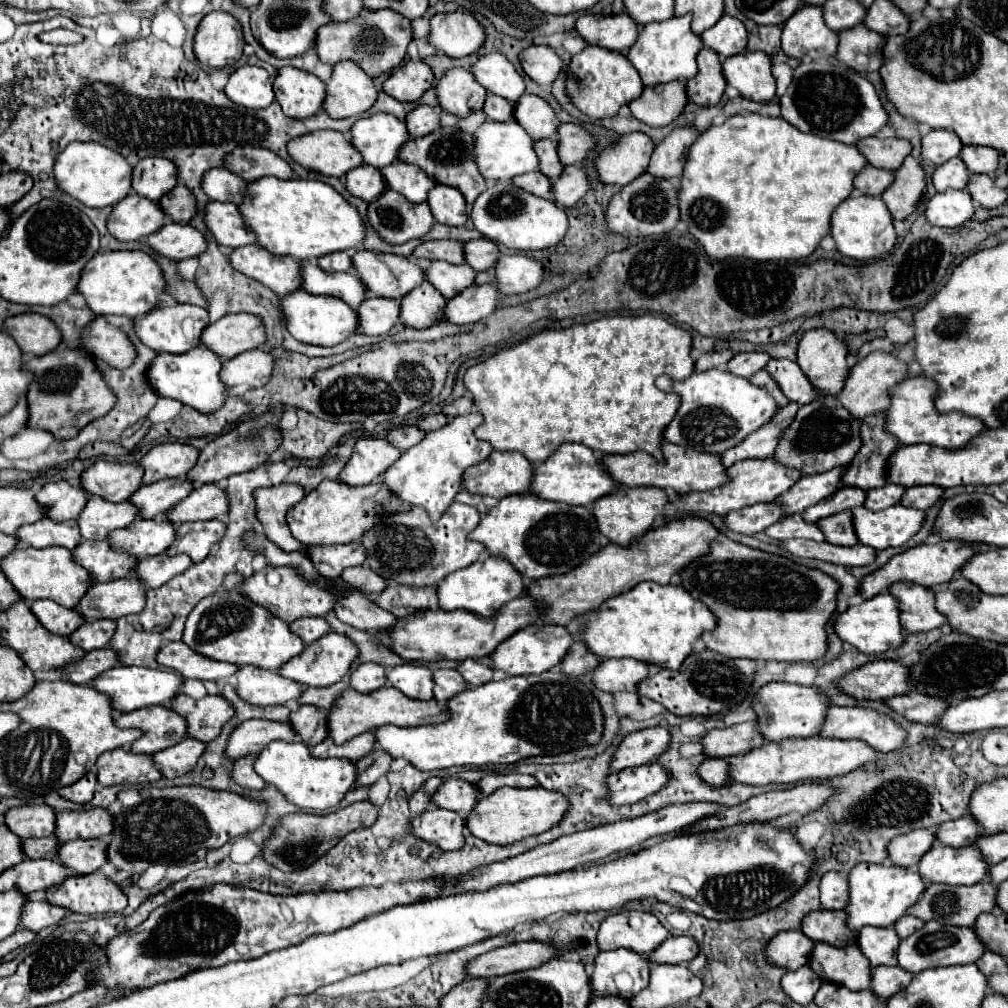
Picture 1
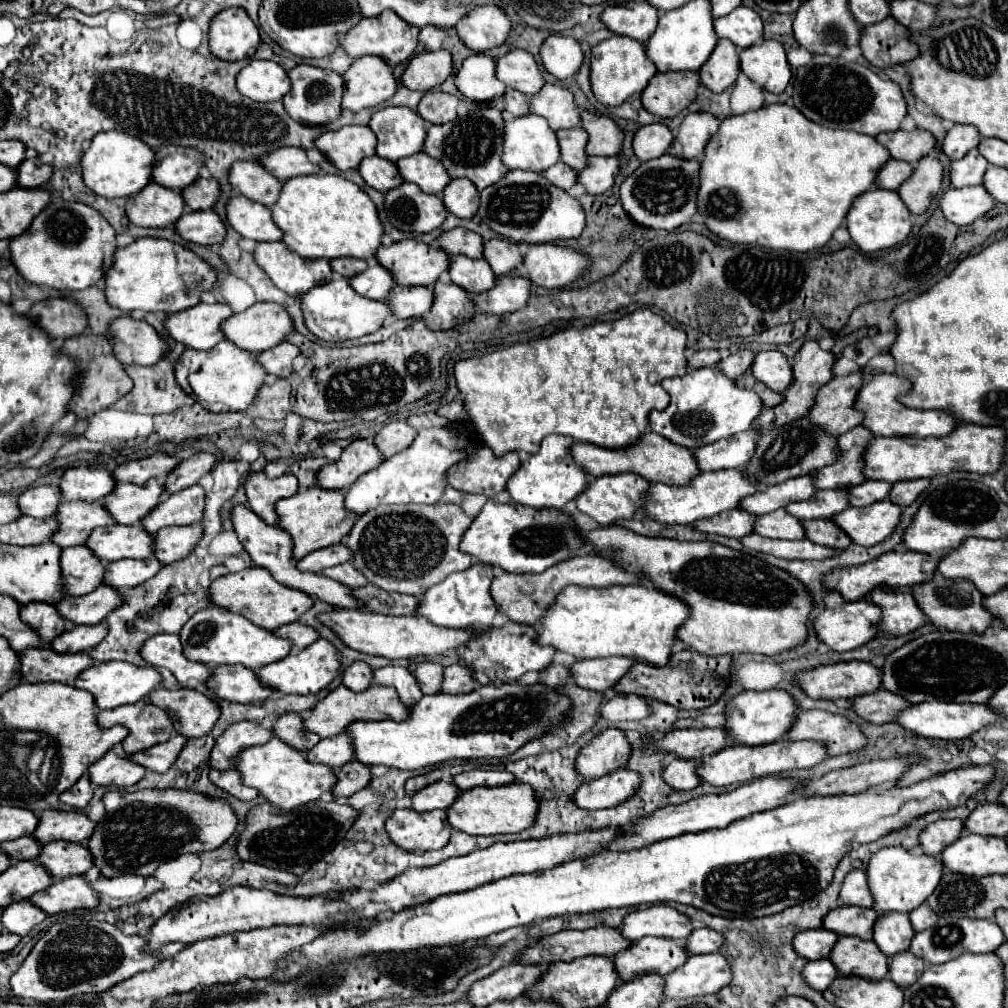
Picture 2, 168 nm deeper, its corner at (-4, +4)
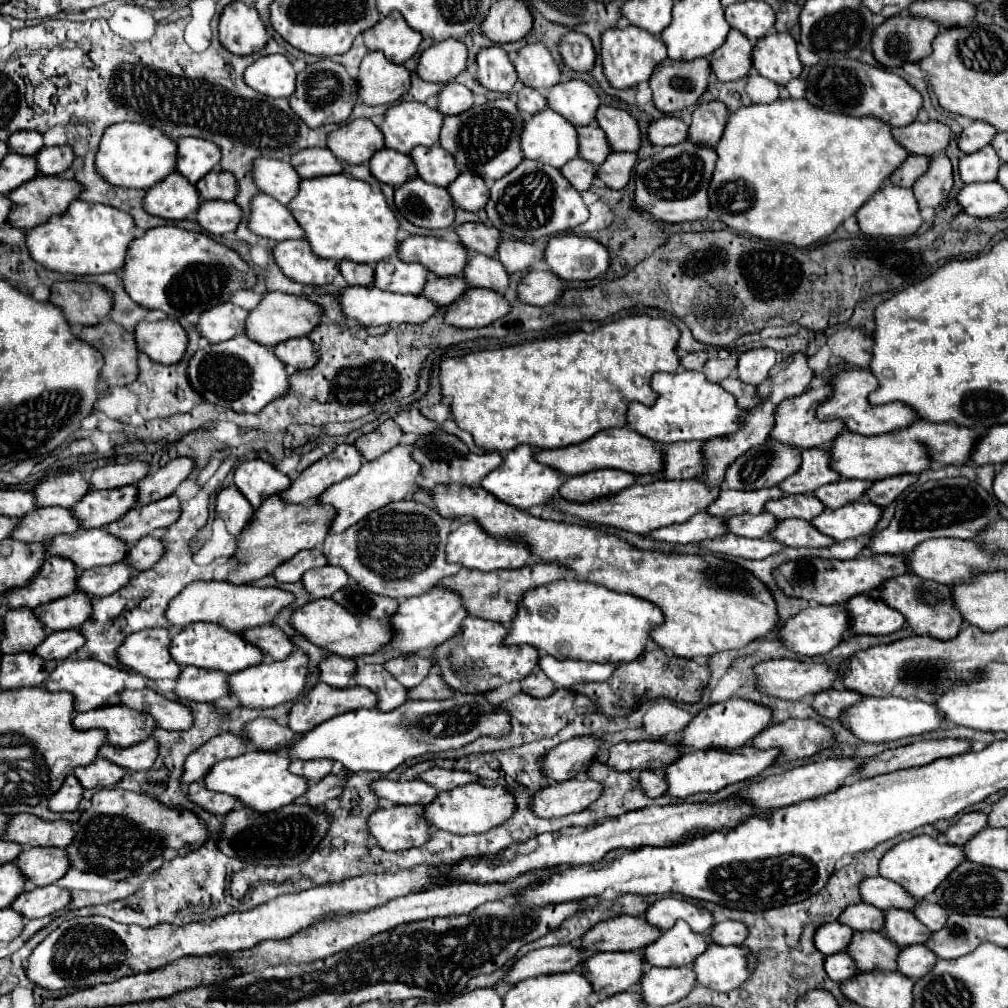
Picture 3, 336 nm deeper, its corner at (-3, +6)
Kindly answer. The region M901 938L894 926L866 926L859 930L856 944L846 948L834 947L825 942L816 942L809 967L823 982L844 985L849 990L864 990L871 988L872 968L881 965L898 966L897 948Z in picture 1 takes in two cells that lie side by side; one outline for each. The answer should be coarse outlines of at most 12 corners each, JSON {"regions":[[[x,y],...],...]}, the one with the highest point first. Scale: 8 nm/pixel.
{"regions":[[[866,926],[856,944],[875,968],[898,966],[894,926]],[[816,942],[808,965],[823,982],[871,988],[858,944]]]}

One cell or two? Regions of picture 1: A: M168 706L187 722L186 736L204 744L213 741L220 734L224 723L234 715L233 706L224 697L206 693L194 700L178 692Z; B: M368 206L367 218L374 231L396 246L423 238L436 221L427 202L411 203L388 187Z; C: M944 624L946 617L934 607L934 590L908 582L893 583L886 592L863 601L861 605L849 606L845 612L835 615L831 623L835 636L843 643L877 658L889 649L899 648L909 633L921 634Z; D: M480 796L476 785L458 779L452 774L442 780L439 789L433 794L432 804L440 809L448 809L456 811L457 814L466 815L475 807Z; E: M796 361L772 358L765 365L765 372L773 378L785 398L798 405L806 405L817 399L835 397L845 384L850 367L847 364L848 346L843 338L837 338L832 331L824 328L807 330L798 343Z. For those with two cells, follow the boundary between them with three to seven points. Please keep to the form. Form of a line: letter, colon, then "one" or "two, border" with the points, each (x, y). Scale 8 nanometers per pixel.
A: one
B: one
C: two, border (886, 592), (896, 600), (899, 624), (907, 634)
D: one
E: two, border (796, 361), (795, 363), (805, 377), (822, 397)

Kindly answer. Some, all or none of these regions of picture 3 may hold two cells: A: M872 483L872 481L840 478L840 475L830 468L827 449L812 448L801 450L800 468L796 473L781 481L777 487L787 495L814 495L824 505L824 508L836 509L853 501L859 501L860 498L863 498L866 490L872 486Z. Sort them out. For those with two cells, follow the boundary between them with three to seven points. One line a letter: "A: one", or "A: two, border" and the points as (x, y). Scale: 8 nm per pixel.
A: two, border (840, 478), (820, 485), (811, 494)

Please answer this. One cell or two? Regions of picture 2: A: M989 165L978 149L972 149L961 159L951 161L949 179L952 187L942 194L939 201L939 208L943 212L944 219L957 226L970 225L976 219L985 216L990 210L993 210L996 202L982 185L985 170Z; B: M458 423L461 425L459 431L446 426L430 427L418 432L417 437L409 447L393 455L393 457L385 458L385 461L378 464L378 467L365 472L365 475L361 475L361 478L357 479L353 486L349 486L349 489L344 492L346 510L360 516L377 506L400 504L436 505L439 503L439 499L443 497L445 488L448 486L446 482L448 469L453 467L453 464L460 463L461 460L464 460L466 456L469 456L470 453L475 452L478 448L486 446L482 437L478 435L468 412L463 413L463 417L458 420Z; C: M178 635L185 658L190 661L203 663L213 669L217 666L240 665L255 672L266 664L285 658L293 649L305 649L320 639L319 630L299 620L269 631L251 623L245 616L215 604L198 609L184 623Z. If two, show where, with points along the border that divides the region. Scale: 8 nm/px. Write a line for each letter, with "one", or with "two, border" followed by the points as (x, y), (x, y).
A: two, border (981, 185), (966, 186), (952, 187)
B: one
C: two, border (273, 632), (278, 636), (287, 638), (292, 643), (293, 648)

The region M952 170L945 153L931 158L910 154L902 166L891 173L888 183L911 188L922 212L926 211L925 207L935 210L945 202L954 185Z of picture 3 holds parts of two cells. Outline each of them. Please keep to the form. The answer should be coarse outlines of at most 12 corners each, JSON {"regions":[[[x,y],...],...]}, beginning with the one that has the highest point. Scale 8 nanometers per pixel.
{"regions":[[[931,157],[911,188],[922,212],[945,202],[954,185],[950,159]],[[910,154],[888,183],[912,188],[929,169],[930,157]]]}

